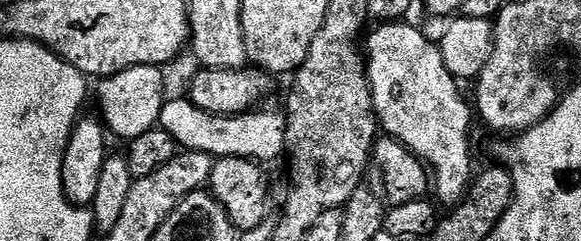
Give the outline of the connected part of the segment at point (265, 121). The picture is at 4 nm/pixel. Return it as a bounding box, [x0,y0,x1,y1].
[159,97,287,164]

